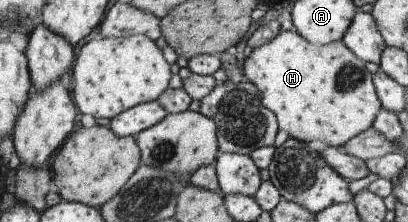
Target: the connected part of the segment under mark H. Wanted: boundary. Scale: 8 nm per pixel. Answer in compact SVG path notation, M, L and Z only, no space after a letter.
M295 30L282 31L270 42L254 48L245 60L243 71L247 80L260 91L261 104L276 114L279 129L286 130L292 138L306 144L320 140L329 147L345 145L372 127L382 108L373 83L373 74L343 41L316 45L302 38Z

